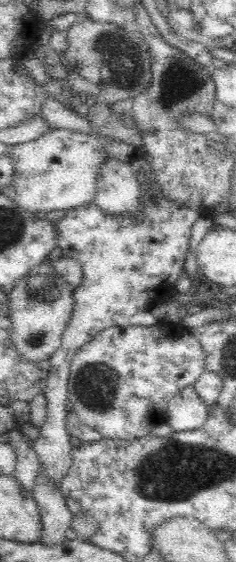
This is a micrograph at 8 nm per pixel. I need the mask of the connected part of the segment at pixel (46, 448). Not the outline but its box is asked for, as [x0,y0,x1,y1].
[33,187,199,487]

